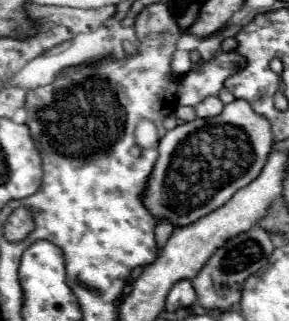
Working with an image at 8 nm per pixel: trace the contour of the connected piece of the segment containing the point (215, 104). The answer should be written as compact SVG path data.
M207 97L195 107L197 117L215 117L221 113L221 109L223 109L223 103L219 97Z

